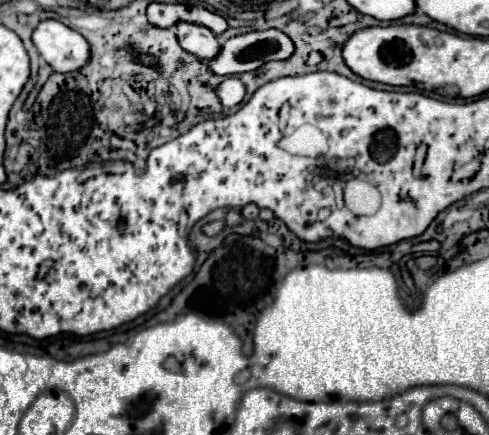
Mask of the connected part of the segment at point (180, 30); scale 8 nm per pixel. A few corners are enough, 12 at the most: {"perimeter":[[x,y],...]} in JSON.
{"perimeter":[[178,21],[176,39],[184,51],[212,59],[220,49],[208,27]]}

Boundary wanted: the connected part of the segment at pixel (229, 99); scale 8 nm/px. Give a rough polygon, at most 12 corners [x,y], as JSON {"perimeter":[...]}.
{"perimeter":[[228,77],[218,87],[224,107],[242,103],[246,87],[238,77]]}

